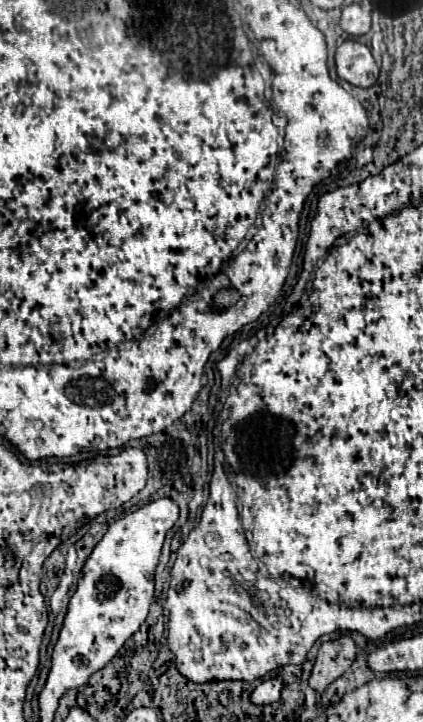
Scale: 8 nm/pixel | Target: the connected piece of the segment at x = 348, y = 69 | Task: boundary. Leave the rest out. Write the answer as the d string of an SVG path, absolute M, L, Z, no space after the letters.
M350 39L336 51L336 71L340 79L356 87L372 87L380 73L370 49Z

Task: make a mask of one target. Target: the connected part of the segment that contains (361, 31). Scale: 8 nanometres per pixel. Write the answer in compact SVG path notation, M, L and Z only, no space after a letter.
M358 3L348 5L342 9L342 17L340 17L340 27L352 35L352 37L360 37L366 35L370 31L370 13L364 11Z

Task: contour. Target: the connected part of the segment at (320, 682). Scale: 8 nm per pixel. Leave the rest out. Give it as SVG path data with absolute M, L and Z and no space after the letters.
M348 635L322 643L310 675L310 687L316 691L324 691L334 679L338 679L352 665L354 657L356 645Z

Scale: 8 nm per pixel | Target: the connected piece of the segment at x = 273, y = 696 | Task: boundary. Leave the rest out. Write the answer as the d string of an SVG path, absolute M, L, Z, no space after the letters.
M264 679L254 691L251 692L250 698L256 705L266 705L266 703L276 703L280 701L280 693L284 689L284 683L280 679Z

